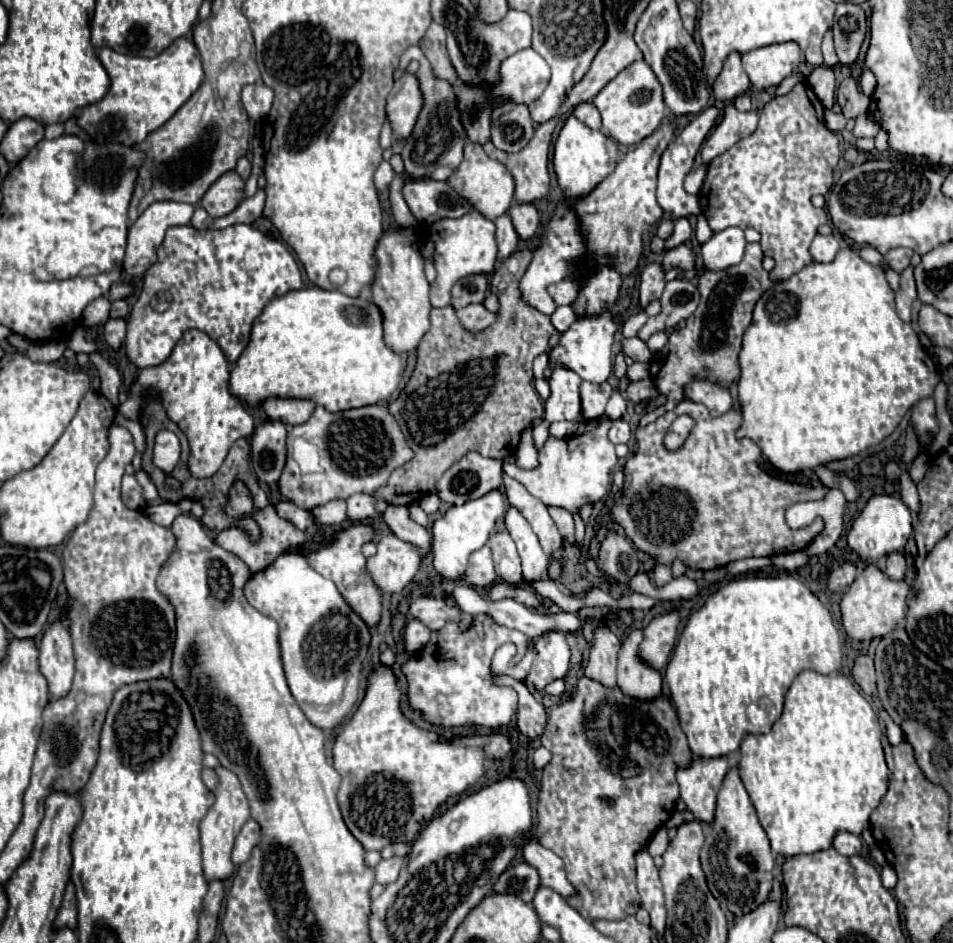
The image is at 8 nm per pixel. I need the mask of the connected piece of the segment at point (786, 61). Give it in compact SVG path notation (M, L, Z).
M794 41L778 43L748 51L742 55L744 71L756 89L768 89L780 85L782 79L792 75L800 65L800 47Z

